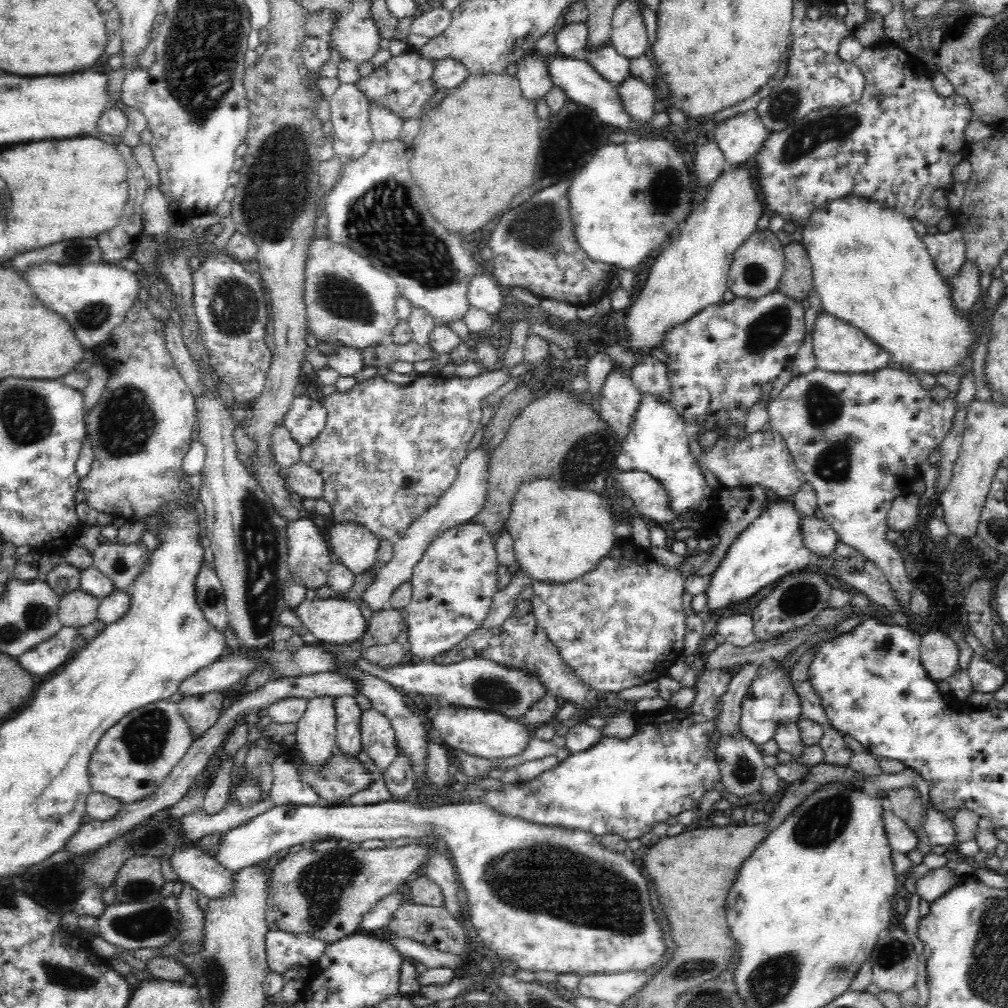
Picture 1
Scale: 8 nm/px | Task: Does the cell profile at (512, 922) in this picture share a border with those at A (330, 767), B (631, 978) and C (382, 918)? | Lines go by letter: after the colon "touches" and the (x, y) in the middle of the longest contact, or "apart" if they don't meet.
A: touches (334, 806)
B: touches (616, 971)
C: apart

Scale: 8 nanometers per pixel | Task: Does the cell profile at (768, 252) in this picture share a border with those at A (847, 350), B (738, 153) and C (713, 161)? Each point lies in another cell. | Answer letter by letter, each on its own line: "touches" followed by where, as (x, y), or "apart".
A: apart
B: apart
C: apart

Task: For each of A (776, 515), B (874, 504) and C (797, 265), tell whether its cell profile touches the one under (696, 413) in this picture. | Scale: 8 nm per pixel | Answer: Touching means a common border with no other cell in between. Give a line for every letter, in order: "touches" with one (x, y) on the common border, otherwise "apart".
A: apart
B: touches (779, 393)
C: touches (788, 295)

